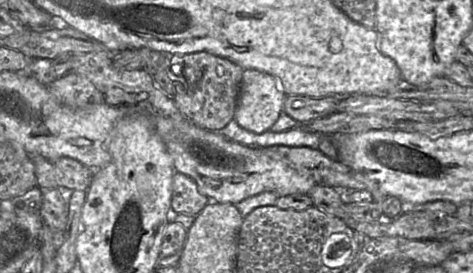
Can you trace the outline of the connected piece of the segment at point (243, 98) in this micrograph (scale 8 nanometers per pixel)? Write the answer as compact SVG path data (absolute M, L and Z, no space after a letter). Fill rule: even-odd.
M245 69L234 120L253 133L270 130L283 111L286 94L272 75Z

